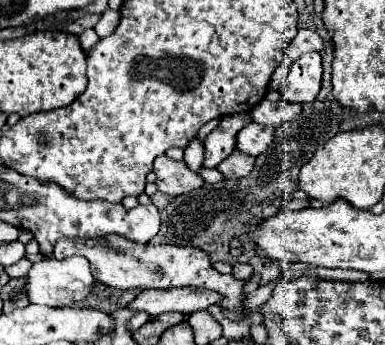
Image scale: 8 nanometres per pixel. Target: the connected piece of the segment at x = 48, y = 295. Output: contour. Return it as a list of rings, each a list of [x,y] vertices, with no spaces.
[[[73,255],[69,259],[43,259],[39,263],[33,263],[31,271],[27,273],[29,283],[27,283],[27,295],[29,301],[35,305],[45,305],[45,307],[67,307],[73,303],[83,301],[93,285],[93,273],[89,269],[89,261],[81,255]]]

